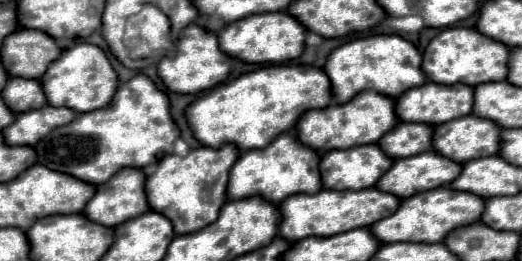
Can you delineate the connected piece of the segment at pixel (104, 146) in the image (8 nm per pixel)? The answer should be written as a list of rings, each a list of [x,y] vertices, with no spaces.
[[[135,75],[133,79],[129,79],[127,83],[121,83],[117,87],[117,91],[107,107],[75,115],[75,119],[69,125],[57,127],[57,129],[53,129],[53,133],[49,133],[45,139],[41,139],[35,145],[35,151],[37,151],[39,163],[45,165],[47,169],[67,173],[89,185],[101,185],[101,181],[109,181],[109,177],[113,177],[113,173],[117,173],[117,169],[123,169],[123,167],[141,169],[145,165],[157,163],[163,155],[173,153],[173,143],[177,137],[179,137],[179,129],[169,115],[167,95],[163,91],[159,91],[149,77]]]

